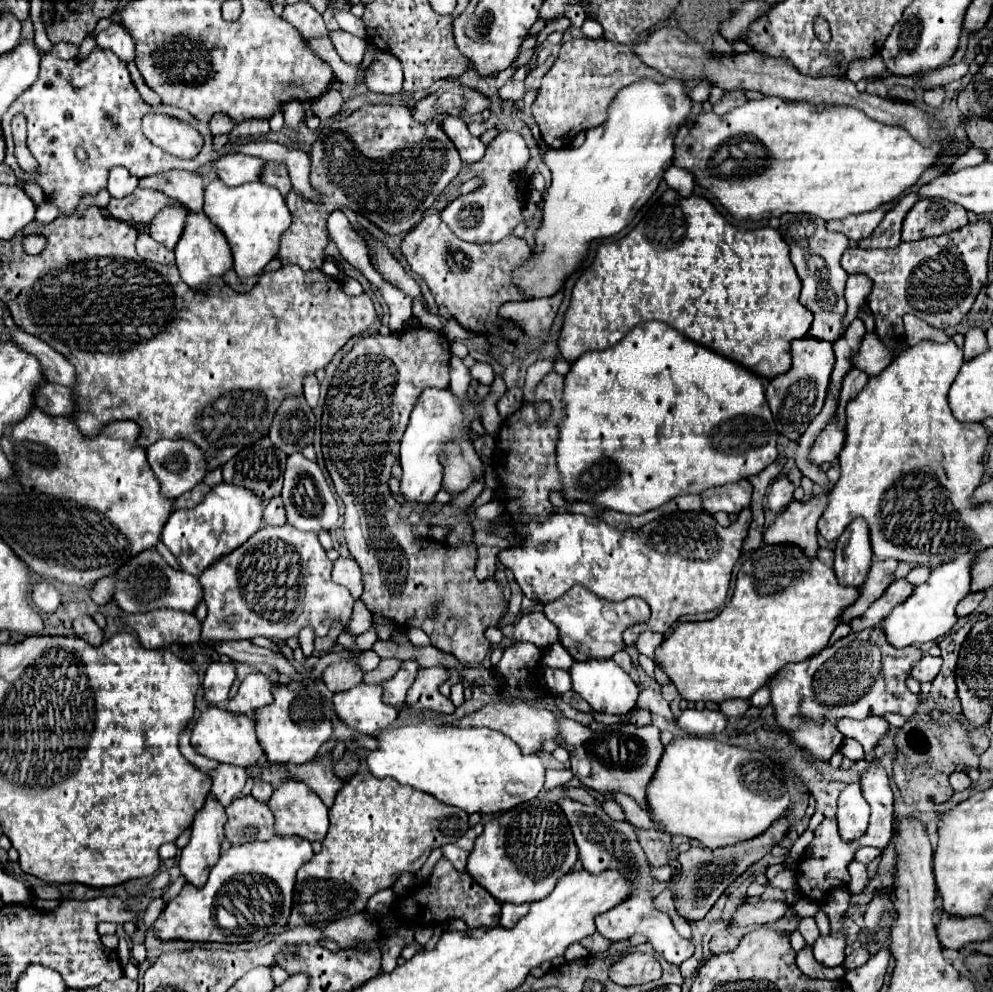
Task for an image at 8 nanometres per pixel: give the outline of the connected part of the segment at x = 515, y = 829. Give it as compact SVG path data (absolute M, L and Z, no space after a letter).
M533 799L529 803L521 803L517 807L513 807L511 811L505 811L503 815L491 819L483 833L477 837L475 847L469 855L467 861L467 871L469 875L473 875L473 879L485 887L497 901L505 903L533 903L539 899L545 899L559 877L563 877L565 873L569 873L573 869L573 865L579 859L579 851L569 827L569 821L563 813L563 809L549 801L549 799Z

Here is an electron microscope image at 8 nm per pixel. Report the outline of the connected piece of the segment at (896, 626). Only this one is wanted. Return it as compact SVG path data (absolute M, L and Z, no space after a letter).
M965 553L945 565L939 565L931 569L931 577L915 587L909 601L897 605L883 621L883 633L893 647L909 647L909 645L921 645L935 641L951 631L951 627L957 623L955 607L957 603L969 593L971 585L971 561L975 553Z

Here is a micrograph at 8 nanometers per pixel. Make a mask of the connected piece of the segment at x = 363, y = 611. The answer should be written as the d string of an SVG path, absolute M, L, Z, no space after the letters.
M355 601L355 605L353 605L353 615L351 615L351 621L349 621L349 625L347 625L347 633L349 635L361 635L361 633L365 633L369 627L371 627L371 619L373 615L371 615L371 611L361 603L361 601Z

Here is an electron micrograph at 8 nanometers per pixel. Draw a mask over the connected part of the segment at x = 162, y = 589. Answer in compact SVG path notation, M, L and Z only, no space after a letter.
M155 547L145 549L133 559L129 559L125 567L119 567L115 579L117 583L115 583L113 599L125 613L147 613L159 607L171 607L191 613L201 601L201 585L197 583L197 577L169 567Z

